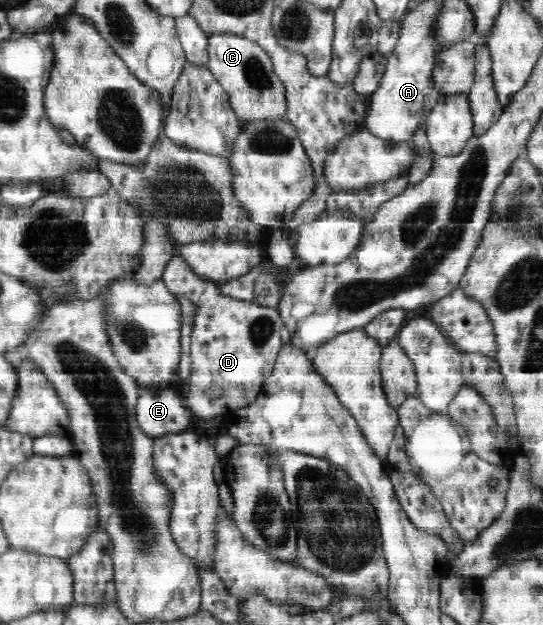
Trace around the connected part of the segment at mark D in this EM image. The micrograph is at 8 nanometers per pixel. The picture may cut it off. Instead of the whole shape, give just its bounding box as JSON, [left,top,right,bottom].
[163,254,283,438]

